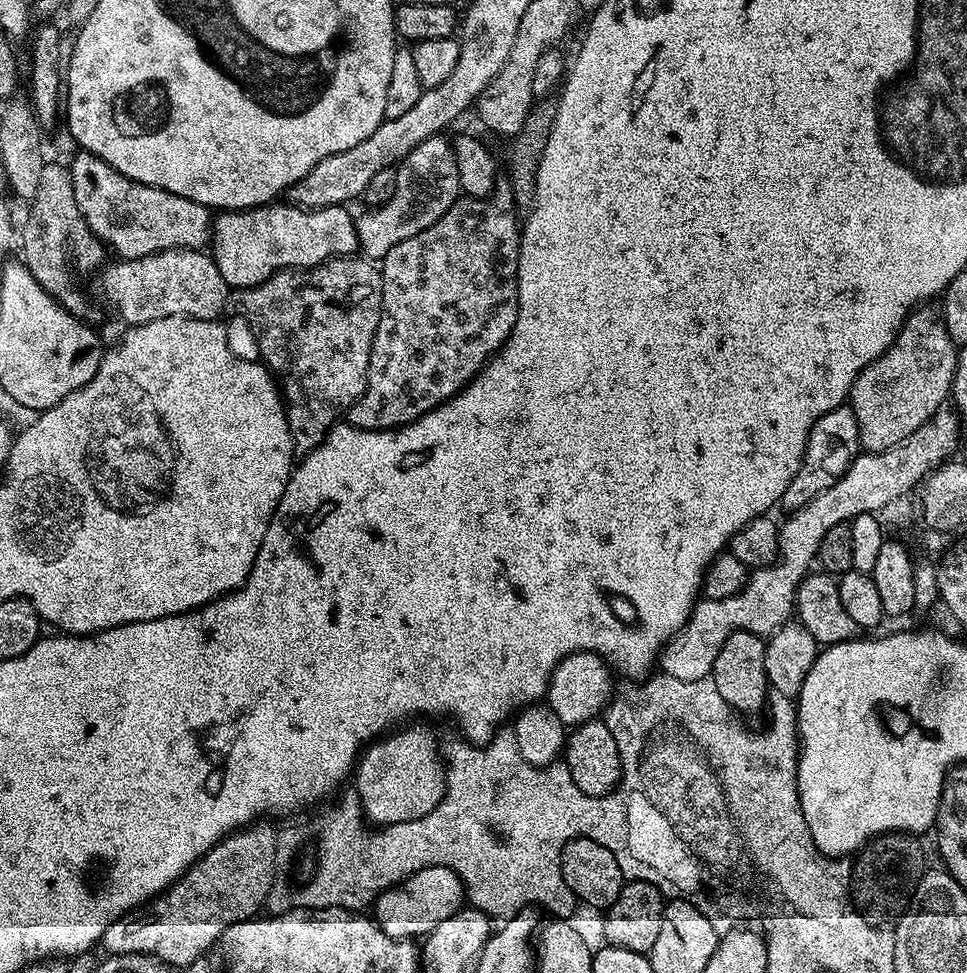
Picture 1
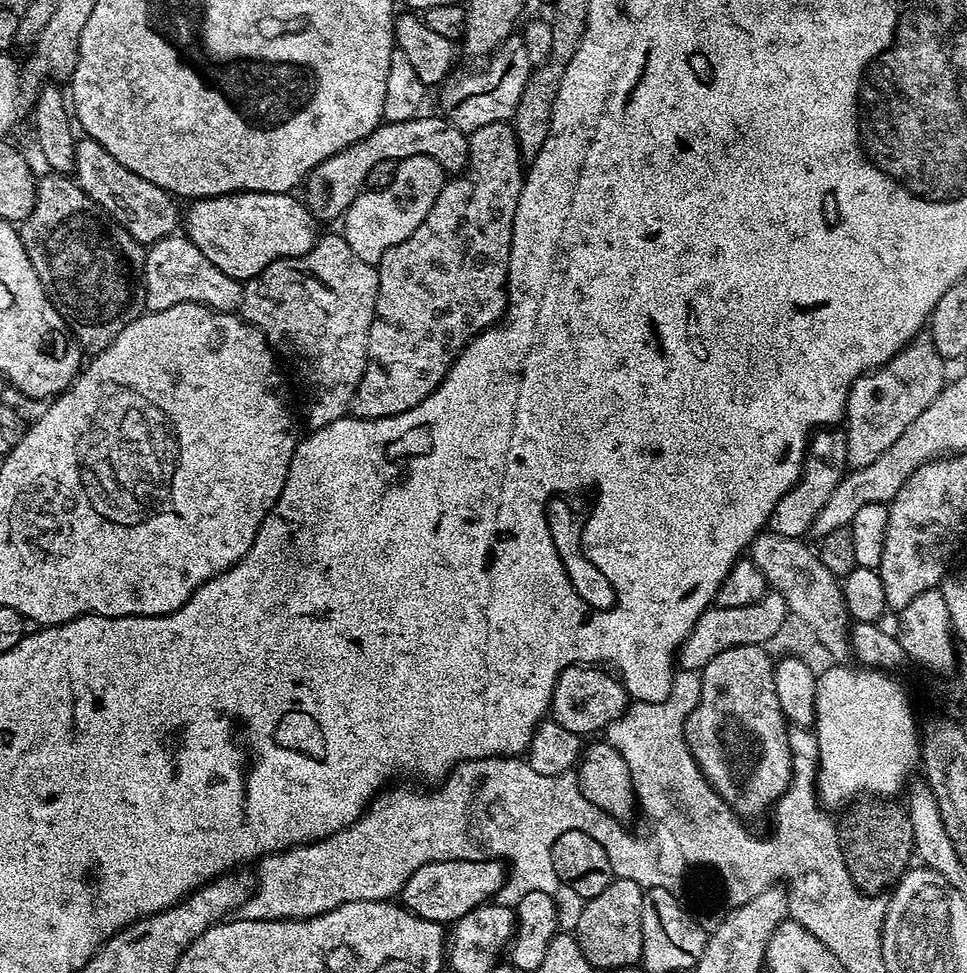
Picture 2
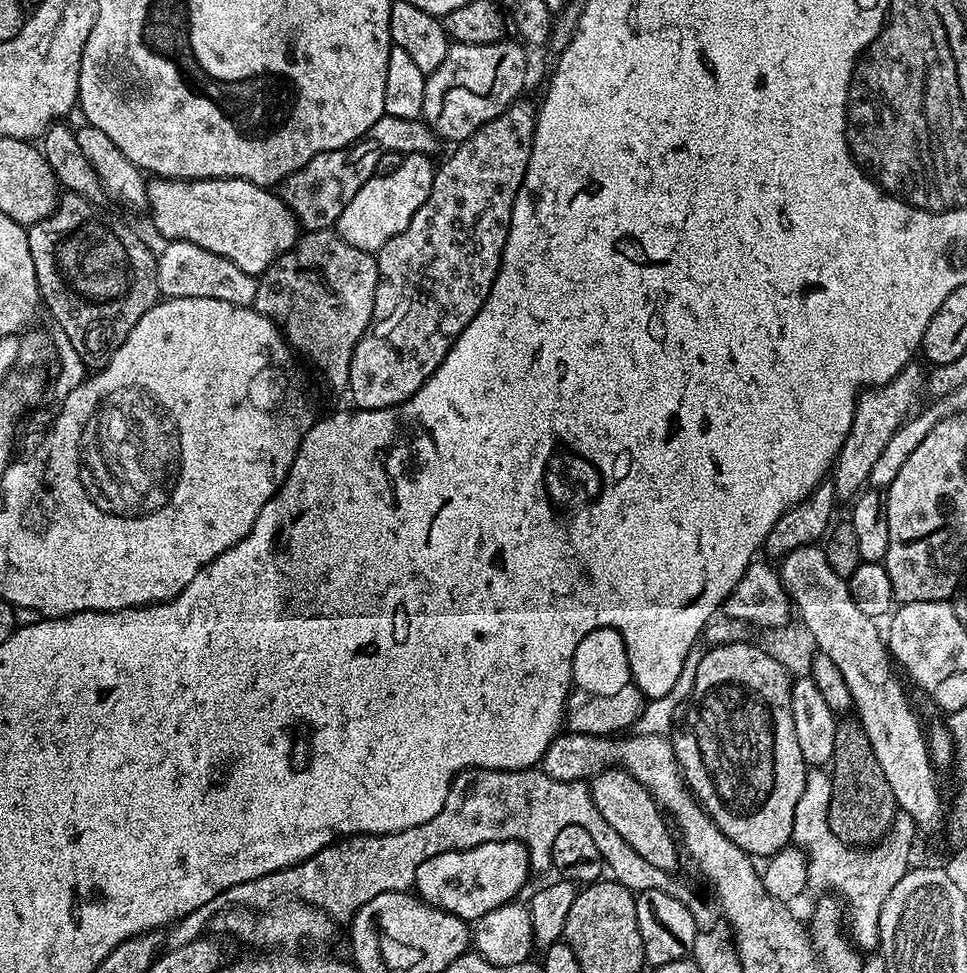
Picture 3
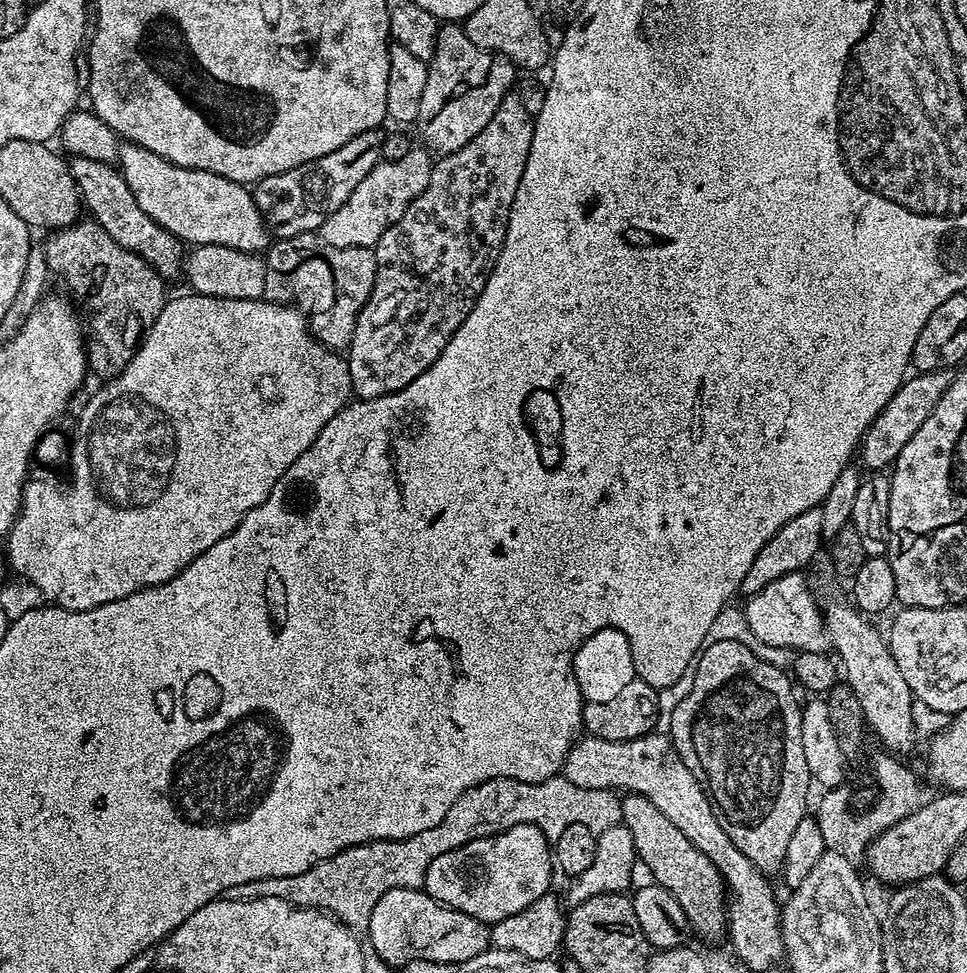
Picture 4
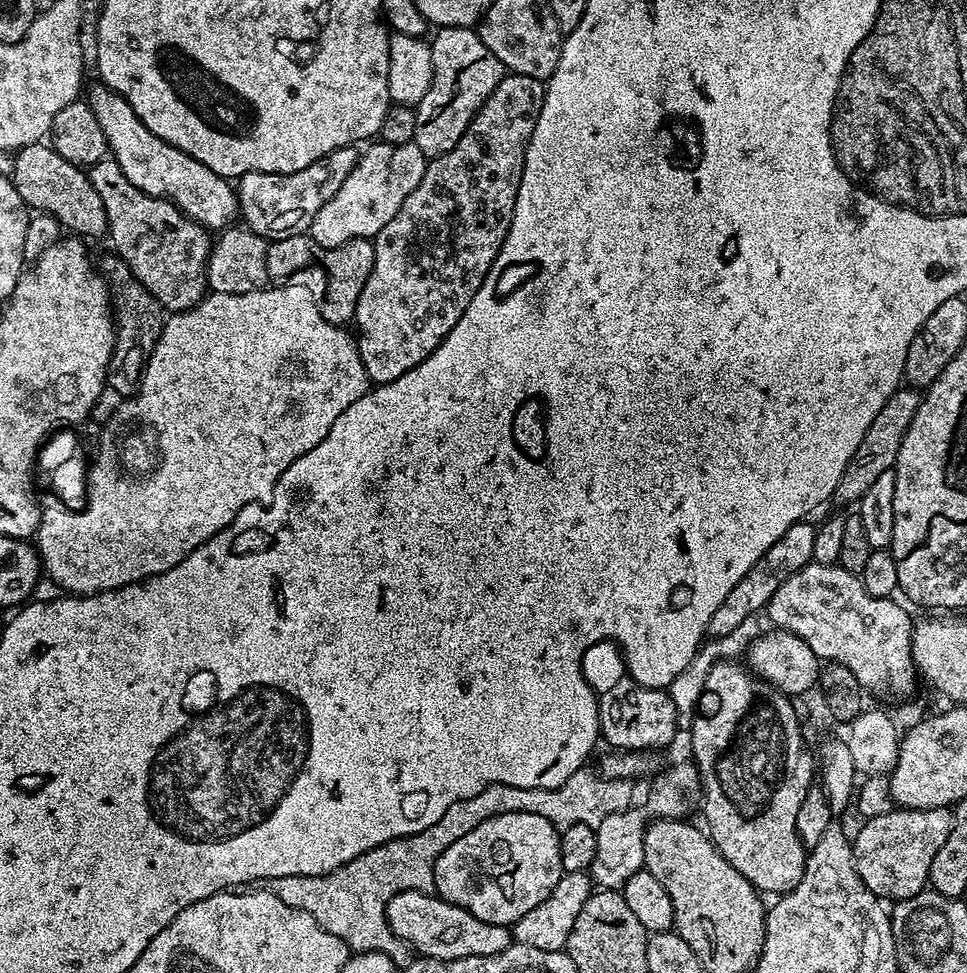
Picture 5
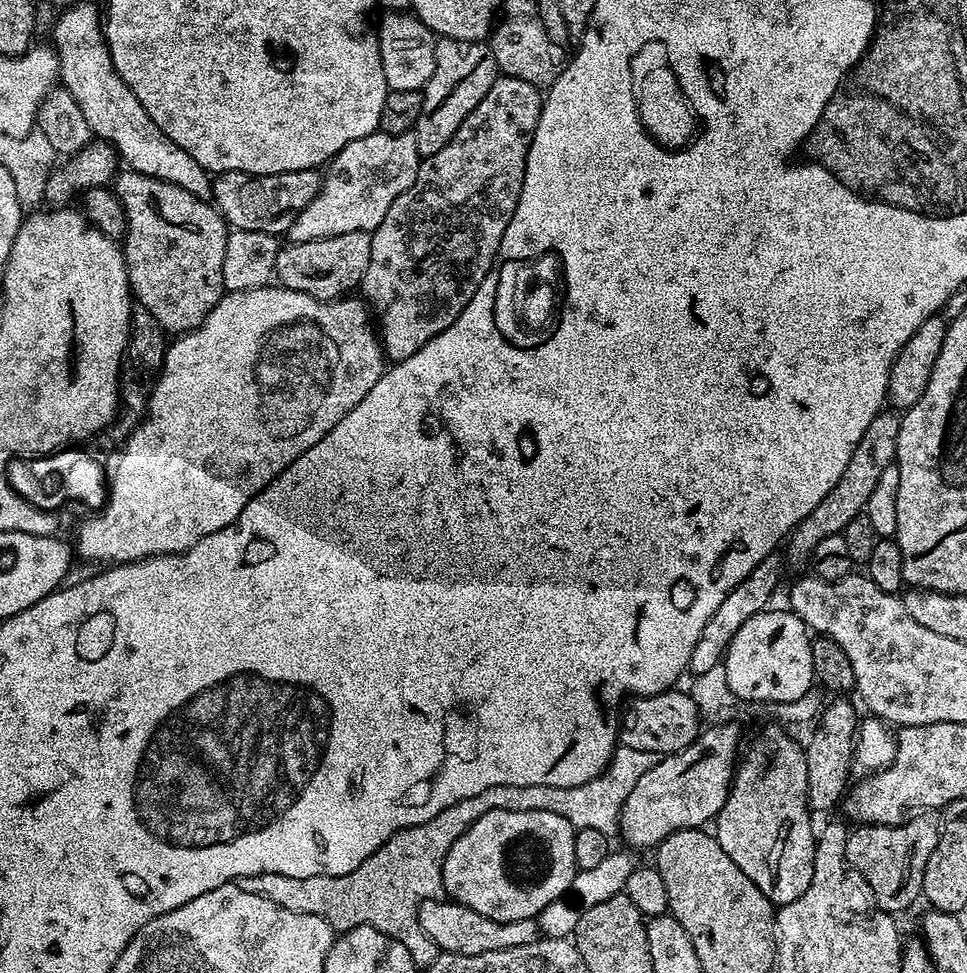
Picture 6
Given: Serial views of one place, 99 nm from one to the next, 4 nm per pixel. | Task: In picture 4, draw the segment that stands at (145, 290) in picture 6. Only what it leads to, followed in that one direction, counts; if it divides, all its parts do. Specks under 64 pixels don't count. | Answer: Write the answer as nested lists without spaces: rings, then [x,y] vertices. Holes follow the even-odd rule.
[[[73,156],[68,160],[68,169],[76,189],[80,191],[87,215],[99,223],[118,245],[141,256],[165,281],[172,282],[175,276],[181,275],[186,259],[185,245],[177,236],[170,234],[170,230],[158,226],[158,222],[154,222],[154,218],[134,202],[134,194],[130,194],[119,167],[94,158]]]

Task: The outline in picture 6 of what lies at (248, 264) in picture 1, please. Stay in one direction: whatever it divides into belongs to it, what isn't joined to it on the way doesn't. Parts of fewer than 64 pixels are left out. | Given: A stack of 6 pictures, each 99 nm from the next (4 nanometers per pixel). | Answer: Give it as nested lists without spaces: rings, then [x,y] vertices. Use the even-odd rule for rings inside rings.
[[[76,4],[59,13],[56,17],[54,31],[54,47],[56,57],[60,59],[59,83],[70,94],[74,94],[74,102],[82,109],[86,123],[92,127],[92,135],[97,141],[111,144],[116,155],[124,160],[133,172],[141,172],[150,178],[158,178],[166,182],[174,182],[182,186],[182,190],[190,190],[190,194],[201,198],[212,195],[210,173],[182,146],[178,146],[152,121],[150,114],[138,102],[132,88],[122,82],[118,70],[114,70],[114,62],[110,58],[108,43],[104,40],[102,12],[92,4]]]

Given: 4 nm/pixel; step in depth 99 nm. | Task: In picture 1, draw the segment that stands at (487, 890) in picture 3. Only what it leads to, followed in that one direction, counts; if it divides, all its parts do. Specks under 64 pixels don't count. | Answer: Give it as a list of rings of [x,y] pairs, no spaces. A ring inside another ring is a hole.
[[[430,866],[426,870],[418,870],[418,874],[406,878],[377,896],[374,901],[374,919],[390,938],[415,941],[417,938],[429,936],[434,926],[438,926],[438,922],[446,922],[450,914],[460,911],[465,900],[466,889],[454,870],[446,866]]]

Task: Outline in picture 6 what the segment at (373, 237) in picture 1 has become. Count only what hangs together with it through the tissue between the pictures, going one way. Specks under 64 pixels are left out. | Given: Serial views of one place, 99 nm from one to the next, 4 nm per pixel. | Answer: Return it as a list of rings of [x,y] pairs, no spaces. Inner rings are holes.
[[[379,130],[350,142],[332,157],[323,173],[315,198],[296,216],[286,233],[291,243],[310,242],[338,234],[371,232],[386,218],[386,210],[414,182],[422,157],[418,154],[415,131],[386,134]]]

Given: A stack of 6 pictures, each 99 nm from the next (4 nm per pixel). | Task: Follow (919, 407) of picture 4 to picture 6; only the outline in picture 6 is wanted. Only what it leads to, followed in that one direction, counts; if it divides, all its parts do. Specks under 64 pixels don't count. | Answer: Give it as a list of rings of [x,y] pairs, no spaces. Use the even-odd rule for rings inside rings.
[[[892,410],[880,411],[874,422],[866,426],[866,434],[862,442],[858,442],[854,454],[850,454],[850,463],[847,464],[842,478],[838,478],[834,490],[830,490],[830,494],[826,494],[826,498],[822,498],[822,502],[814,506],[810,514],[806,514],[804,521],[792,529],[792,534],[786,541],[786,549],[788,548],[786,556],[789,561],[804,560],[808,555],[811,557],[816,551],[818,542],[822,542],[822,538],[841,535],[844,527],[854,517],[863,513],[866,502],[870,502],[870,493],[878,483],[878,478],[886,470],[886,466],[896,463],[899,429],[900,416]]]

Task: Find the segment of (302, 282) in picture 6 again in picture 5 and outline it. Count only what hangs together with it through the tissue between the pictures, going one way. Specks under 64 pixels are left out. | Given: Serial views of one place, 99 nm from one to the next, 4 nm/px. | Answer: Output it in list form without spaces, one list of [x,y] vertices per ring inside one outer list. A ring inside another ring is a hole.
[[[301,234],[273,240],[269,243],[267,254],[267,270],[270,274],[282,271],[288,278],[293,270],[306,267],[312,260],[322,260],[326,270],[326,292],[320,304],[320,315],[331,324],[345,325],[355,317],[358,298],[361,296],[362,286],[370,276],[374,262],[374,243],[371,239],[351,240],[342,246],[323,248],[312,240],[311,235]]]

